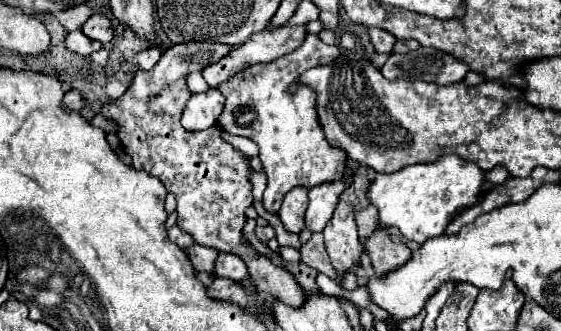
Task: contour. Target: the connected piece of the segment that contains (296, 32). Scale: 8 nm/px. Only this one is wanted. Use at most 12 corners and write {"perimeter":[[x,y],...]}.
{"perimeter":[[305,26],[253,34],[203,70],[211,88],[303,42]]}

